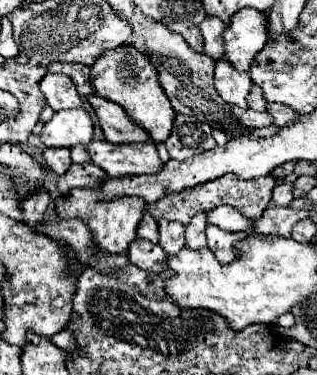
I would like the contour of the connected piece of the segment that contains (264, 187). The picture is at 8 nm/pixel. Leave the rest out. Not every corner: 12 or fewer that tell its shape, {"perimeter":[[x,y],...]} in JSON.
{"perimeter":[[223,175],[169,193],[147,211],[187,225],[197,213],[231,205],[259,221],[277,185],[273,175]]}

